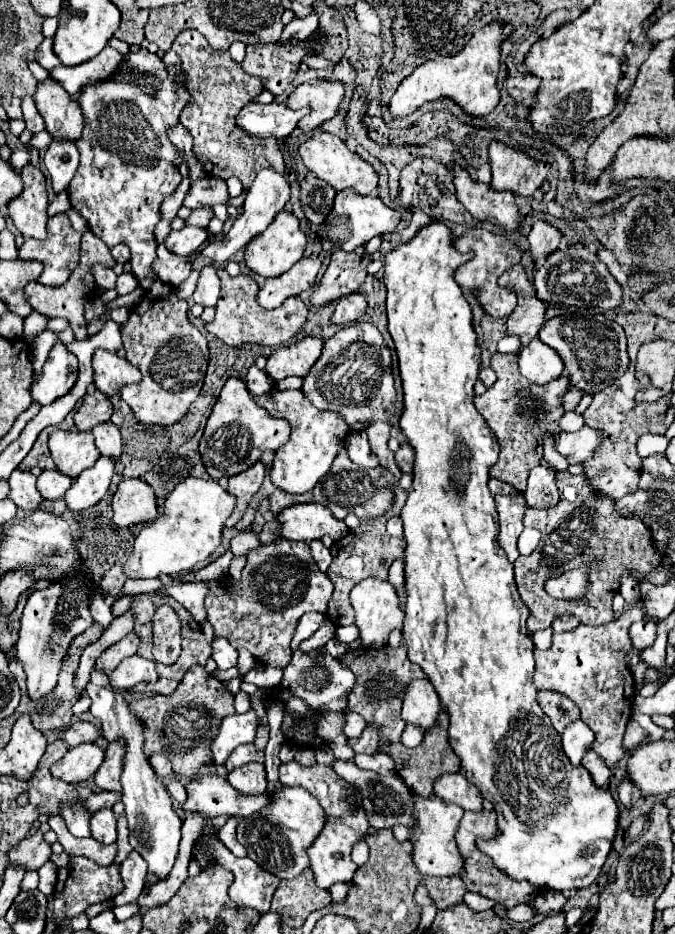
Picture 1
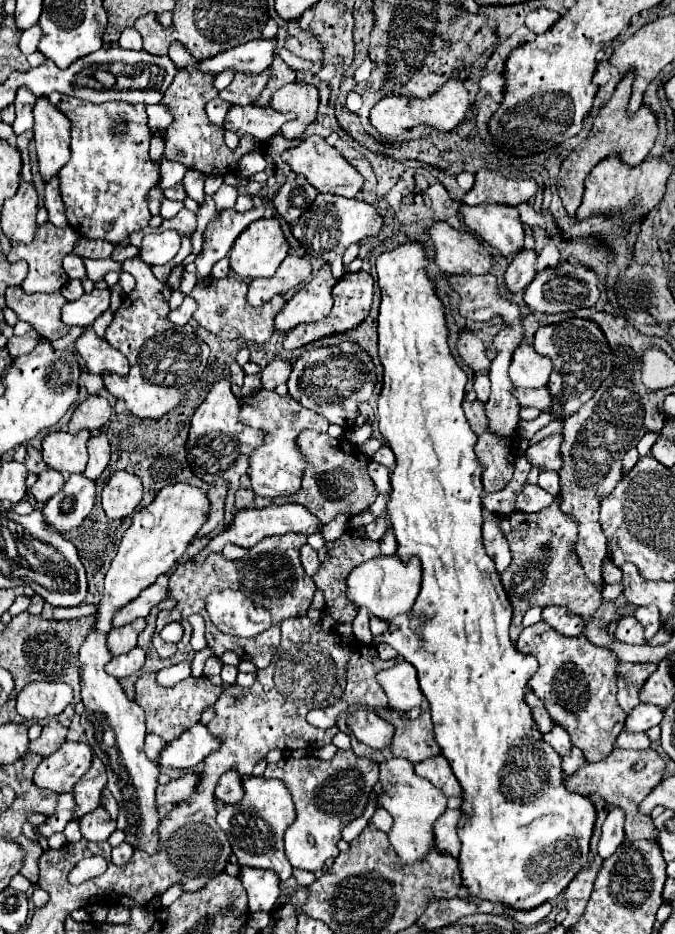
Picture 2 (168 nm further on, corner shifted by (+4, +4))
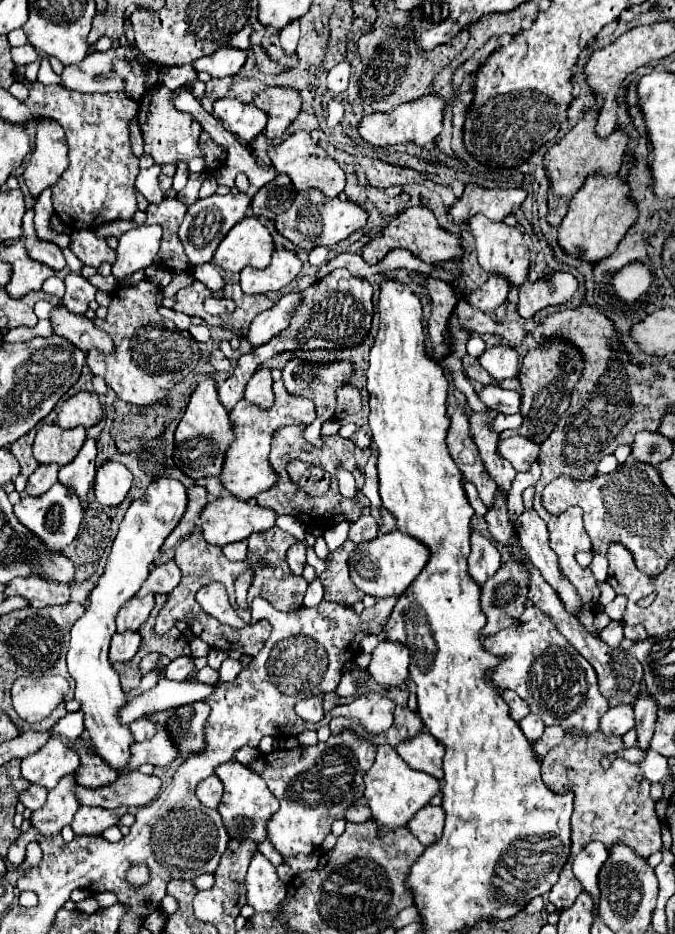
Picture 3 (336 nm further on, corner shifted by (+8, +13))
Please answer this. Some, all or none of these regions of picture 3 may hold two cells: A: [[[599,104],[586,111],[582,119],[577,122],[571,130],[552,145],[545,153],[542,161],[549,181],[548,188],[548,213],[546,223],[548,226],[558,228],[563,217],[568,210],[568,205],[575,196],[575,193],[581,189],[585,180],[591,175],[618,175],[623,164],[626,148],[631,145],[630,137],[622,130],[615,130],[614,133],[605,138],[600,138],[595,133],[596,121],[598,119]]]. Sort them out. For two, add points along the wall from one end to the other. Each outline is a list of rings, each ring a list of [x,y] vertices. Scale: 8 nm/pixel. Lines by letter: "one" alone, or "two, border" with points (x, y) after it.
A: one

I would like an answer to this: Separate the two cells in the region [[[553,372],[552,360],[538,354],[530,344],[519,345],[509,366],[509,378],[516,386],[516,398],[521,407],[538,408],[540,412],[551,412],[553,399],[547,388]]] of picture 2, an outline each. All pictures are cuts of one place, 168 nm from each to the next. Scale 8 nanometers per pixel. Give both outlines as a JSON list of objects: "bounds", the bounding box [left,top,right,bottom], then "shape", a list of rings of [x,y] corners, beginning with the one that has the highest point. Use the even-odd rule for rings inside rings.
[{"bounds":[509,344,553,389],"shape":[[[530,344],[519,345],[509,366],[509,378],[514,386],[523,389],[546,387],[553,372],[552,360],[538,354]]]},{"bounds":[516,387,553,412],"shape":[[[516,387],[516,398],[520,401],[521,407],[532,407],[538,408],[540,412],[551,412],[553,399],[547,387],[537,389]]]}]

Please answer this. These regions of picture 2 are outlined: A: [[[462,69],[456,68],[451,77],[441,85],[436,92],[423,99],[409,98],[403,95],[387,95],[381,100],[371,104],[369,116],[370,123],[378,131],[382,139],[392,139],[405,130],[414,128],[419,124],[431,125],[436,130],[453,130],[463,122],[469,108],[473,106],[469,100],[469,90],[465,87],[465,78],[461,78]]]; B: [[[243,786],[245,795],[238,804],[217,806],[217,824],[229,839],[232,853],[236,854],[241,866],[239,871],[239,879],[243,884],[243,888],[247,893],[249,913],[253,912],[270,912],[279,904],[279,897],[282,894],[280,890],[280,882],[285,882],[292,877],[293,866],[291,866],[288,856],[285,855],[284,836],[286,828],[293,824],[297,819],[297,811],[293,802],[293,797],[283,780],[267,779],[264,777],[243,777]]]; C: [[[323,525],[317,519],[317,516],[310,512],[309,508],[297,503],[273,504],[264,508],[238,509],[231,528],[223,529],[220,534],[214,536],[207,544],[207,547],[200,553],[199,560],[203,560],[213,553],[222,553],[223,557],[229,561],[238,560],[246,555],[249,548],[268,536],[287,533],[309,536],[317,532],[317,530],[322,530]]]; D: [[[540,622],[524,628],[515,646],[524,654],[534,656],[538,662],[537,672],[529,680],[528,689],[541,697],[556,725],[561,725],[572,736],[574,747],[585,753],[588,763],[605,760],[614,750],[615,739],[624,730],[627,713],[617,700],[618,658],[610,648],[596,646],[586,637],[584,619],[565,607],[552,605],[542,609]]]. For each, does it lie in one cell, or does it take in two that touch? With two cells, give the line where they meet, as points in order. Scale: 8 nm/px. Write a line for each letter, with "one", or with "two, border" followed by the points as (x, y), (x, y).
A: one
B: two, border (241, 867), (248, 865), (270, 869), (278, 875), (280, 881)
C: two, border (247, 549), (243, 545), (229, 542), (222, 549), (222, 552)
D: two, border (542, 620), (565, 635), (577, 635), (582, 629)

